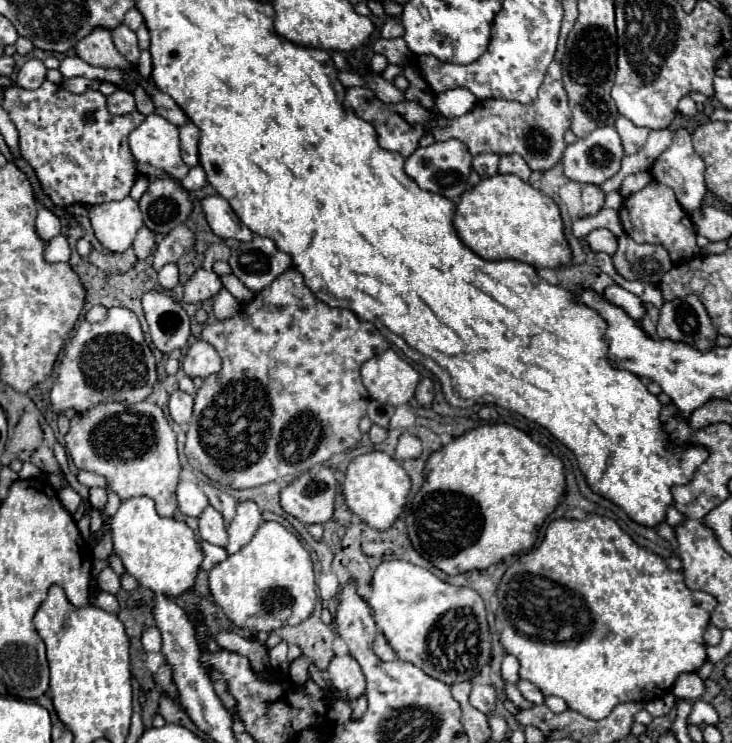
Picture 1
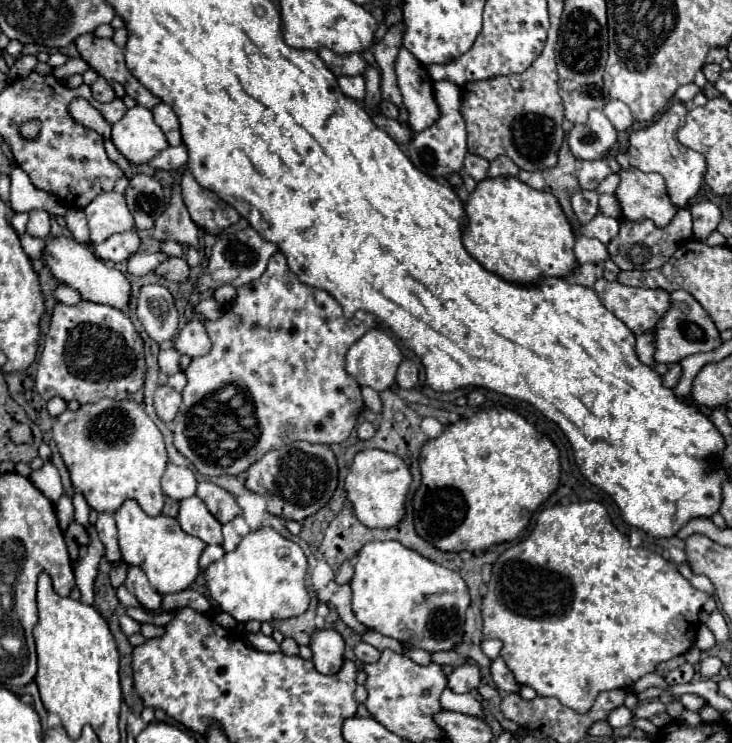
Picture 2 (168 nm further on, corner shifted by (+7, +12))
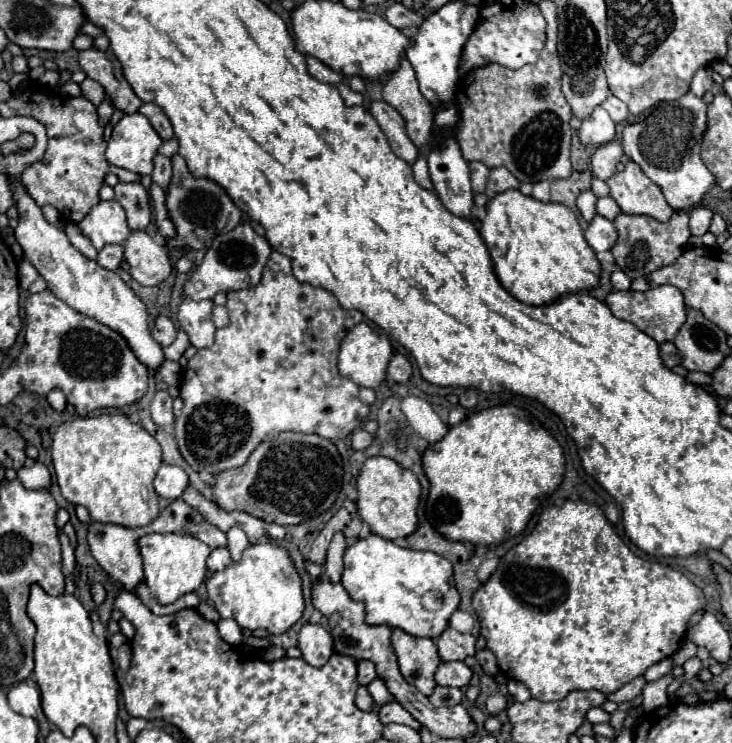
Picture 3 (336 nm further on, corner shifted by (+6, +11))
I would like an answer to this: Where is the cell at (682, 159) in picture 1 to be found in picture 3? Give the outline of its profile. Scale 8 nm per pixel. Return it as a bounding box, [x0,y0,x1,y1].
[624,93,714,211]

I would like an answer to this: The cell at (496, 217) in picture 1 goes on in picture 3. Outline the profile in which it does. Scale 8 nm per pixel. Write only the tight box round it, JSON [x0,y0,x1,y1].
[480,189,600,305]

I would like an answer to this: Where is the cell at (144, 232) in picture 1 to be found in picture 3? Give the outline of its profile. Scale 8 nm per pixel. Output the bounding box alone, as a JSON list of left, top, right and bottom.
[98,245,124,271]

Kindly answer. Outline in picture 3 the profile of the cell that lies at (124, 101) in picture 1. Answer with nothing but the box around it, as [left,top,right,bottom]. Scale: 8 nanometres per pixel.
[80,79,106,107]

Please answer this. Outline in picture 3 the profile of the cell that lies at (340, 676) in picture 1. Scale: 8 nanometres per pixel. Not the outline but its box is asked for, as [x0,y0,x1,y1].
[298,623,334,667]

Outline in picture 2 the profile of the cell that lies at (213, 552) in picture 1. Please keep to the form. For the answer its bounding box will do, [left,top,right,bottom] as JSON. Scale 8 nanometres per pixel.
[199,546,225,566]

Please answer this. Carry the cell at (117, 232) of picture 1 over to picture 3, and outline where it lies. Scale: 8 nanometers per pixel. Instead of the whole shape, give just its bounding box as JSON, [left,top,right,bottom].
[80,201,130,251]

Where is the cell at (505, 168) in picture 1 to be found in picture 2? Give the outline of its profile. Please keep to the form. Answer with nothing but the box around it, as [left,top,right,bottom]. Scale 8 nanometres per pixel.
[489,156,519,178]

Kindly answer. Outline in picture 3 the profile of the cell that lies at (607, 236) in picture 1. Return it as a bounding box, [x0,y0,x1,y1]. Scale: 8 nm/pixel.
[584,215,618,251]

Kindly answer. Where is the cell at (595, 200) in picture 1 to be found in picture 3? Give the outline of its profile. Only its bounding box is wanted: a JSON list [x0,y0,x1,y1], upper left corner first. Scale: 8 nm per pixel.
[592,141,622,181]

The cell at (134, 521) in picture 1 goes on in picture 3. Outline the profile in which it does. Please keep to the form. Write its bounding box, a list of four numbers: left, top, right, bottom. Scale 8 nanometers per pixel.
[138,533,212,605]

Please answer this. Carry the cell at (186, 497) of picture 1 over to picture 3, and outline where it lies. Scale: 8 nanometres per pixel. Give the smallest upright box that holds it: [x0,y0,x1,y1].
[154,463,190,501]

